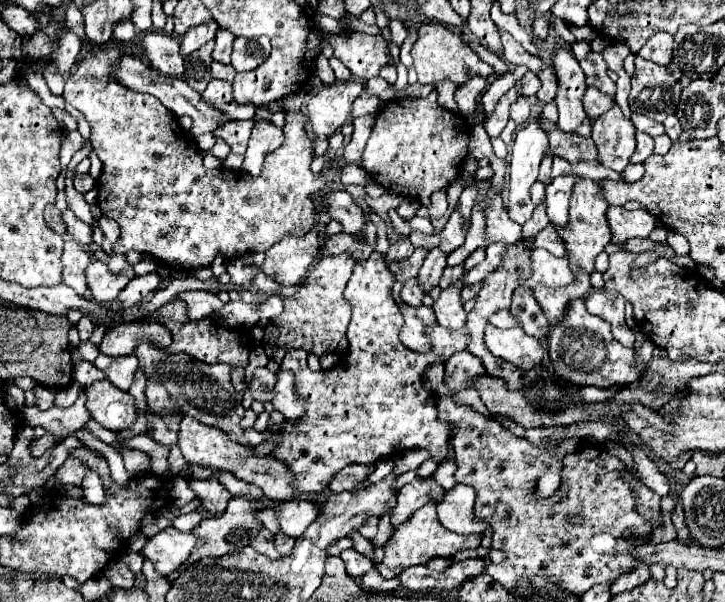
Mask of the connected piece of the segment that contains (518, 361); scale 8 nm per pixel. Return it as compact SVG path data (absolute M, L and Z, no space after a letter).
M486 325L484 345L494 357L500 357L522 369L538 365L544 355L542 343L536 337L524 333L522 327L512 327L502 331L494 325Z

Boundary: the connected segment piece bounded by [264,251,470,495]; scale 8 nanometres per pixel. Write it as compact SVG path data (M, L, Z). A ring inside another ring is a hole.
M374 251L366 261L356 263L354 273L346 285L346 299L352 305L352 321L348 325L348 355L344 361L340 361L336 367L326 369L324 373L314 373L306 365L308 353L304 349L290 349L282 361L282 369L288 369L294 373L294 387L296 393L304 401L304 415L300 421L284 423L278 437L274 437L274 431L264 431L264 441L274 441L274 457L282 461L296 477L292 487L296 487L302 495L316 495L322 493L336 471L344 469L346 465L368 465L370 469L376 467L376 463L384 457L398 455L406 449L426 449L430 453L430 459L434 463L440 463L448 455L448 439L450 439L450 427L438 421L436 411L436 399L430 397L430 393L422 387L424 371L434 362L446 362L456 351L462 351L468 347L470 335L466 333L465 327L458 330L451 330L439 324L427 327L426 334L433 334L431 349L428 352L420 353L404 347L398 339L398 331L404 325L404 319L400 315L398 305L392 299L392 287L394 275L386 269L384 257Z

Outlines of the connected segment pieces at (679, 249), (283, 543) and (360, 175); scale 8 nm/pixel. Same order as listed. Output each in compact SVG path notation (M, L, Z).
M668 231L668 245L678 253L678 255L688 255L690 247L688 241L682 235L676 235L674 231Z
M282 531L274 537L274 545L276 549L280 551L280 555L290 555L292 553L292 547L294 547L294 539L292 537L286 537Z
M348 165L348 167L342 171L342 183L344 183L344 185L350 185L350 183L354 183L354 185L364 185L364 183L366 183L366 175L364 175L364 171L360 171L358 167Z

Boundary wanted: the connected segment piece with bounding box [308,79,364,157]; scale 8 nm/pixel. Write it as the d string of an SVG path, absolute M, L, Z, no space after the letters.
M360 79L336 81L320 87L308 99L308 119L316 135L314 155L320 157L328 149L328 137L338 131L350 117L352 103L360 97L364 83Z

